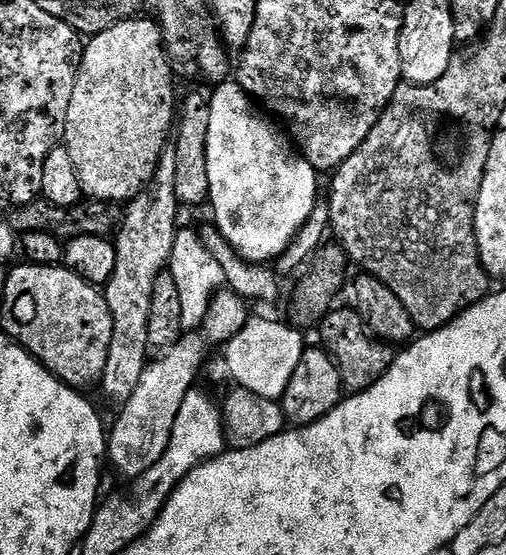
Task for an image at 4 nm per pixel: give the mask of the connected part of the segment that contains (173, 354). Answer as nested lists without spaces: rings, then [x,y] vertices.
[[[184,334],[176,343],[163,349],[157,358],[149,359],[142,370],[142,378],[138,378],[138,386],[134,394],[119,409],[116,421],[110,424],[110,431],[106,436],[106,460],[112,463],[112,468],[125,482],[137,480],[162,454],[166,454],[166,446],[170,446],[170,434],[174,434],[174,421],[178,419],[178,409],[186,394],[197,383],[200,376],[200,367],[204,364],[204,340],[200,334]]]

